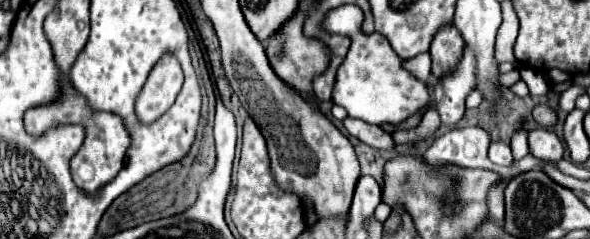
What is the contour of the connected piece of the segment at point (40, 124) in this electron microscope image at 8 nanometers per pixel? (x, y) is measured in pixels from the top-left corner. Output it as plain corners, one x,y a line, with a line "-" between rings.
67,85
57,103
29,109
25,115
25,129
31,137
41,137
47,129
73,123
87,123
87,101

